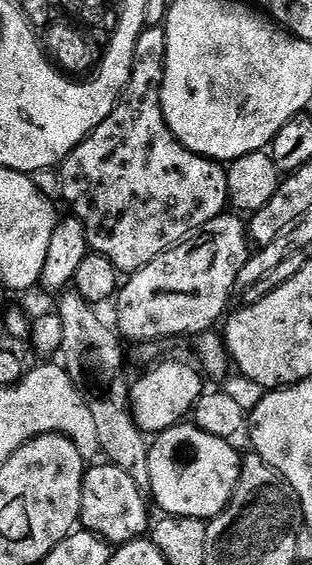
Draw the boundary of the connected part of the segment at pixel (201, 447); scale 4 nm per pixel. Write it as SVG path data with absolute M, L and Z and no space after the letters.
M184 422L175 428L158 433L149 444L150 495L159 503L160 513L181 518L197 518L212 521L229 506L239 485L239 475L243 469L241 452L234 448L230 439L214 437L198 428L194 423Z

